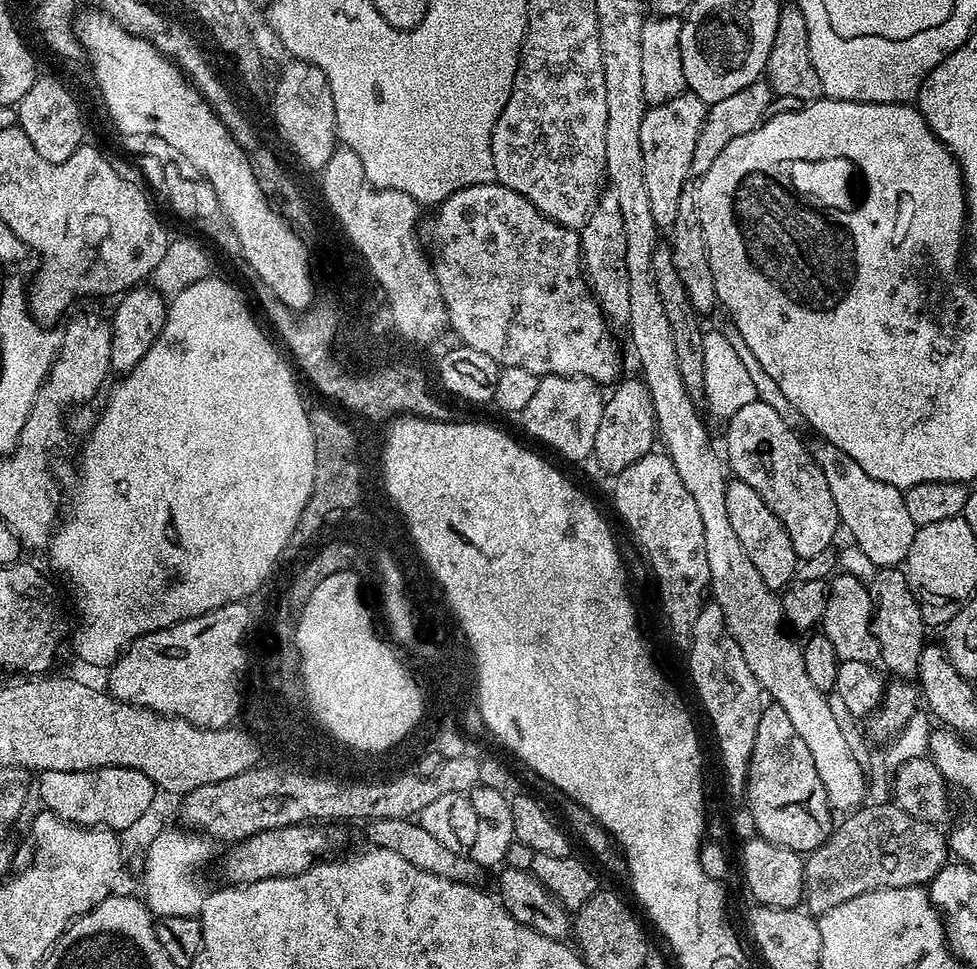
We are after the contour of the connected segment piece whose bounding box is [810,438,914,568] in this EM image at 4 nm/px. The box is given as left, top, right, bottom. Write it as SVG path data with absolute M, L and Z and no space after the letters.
M823 438L815 441L810 451L816 464L826 474L826 486L830 486L830 494L834 497L834 506L840 515L843 531L852 535L851 543L870 558L877 568L895 568L903 565L908 547L912 544L914 526L910 522L910 514L904 509L904 494L901 489L890 486L886 482L878 482L878 478L870 478L850 454L838 450Z

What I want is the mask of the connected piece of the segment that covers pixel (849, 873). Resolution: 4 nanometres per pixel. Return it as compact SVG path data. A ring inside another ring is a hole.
M893 802L867 804L849 811L826 842L807 853L803 903L809 913L829 912L870 890L927 885L949 863L948 837L937 825L912 818Z

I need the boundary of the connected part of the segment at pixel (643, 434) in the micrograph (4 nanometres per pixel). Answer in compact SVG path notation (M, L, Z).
M634 378L621 379L614 394L604 400L602 416L594 439L593 461L596 460L609 476L615 476L626 466L632 465L638 458L646 455L656 442L656 416L653 414L649 390L641 379Z

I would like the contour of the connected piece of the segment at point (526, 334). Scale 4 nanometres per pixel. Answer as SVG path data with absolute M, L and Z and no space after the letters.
M499 182L463 188L452 194L450 198L443 200L438 206L438 210L433 212L436 213L429 220L427 217L423 221L422 232L426 237L427 247L434 257L434 267L440 293L442 294L442 302L448 311L448 328L451 331L456 331L456 336L460 339L457 341L463 347L482 350L482 354L486 354L489 358L494 358L496 364L506 368L522 366L522 370L530 370L530 374L538 377L584 376L586 379L595 381L600 386L605 386L613 379L612 384L621 375L621 373L619 374L620 352L616 349L615 338L612 337L613 329L608 321L604 319L604 311L600 309L600 303L596 301L596 297L592 294L592 289L588 286L588 277L580 254L579 231L567 228L550 218L546 218L529 200L522 198L522 194L518 194L518 190L510 190L505 184Z

